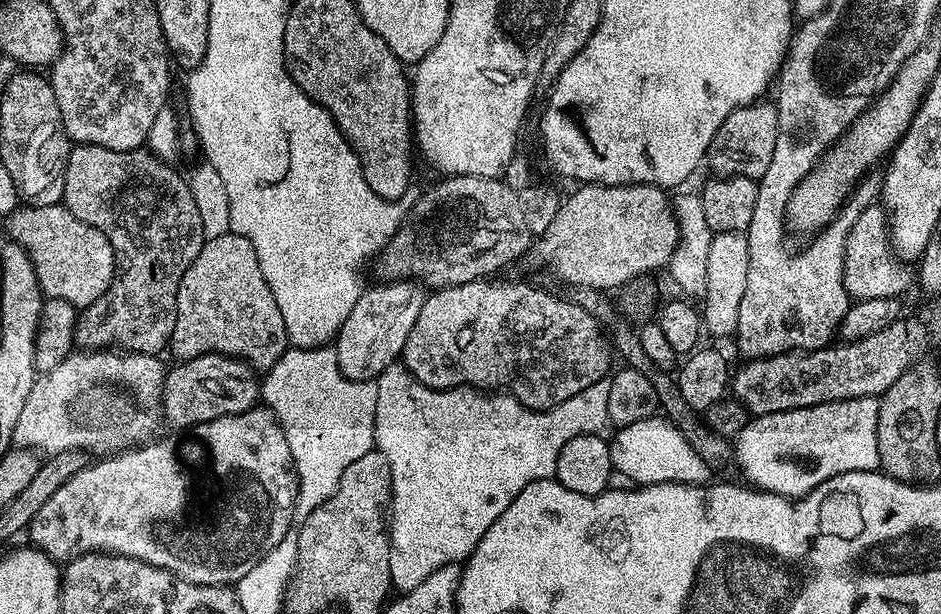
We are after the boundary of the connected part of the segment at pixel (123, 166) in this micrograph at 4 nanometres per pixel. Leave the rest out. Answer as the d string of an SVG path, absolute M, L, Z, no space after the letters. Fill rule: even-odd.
M76 144L66 162L66 170L64 171L64 194L62 203L65 208L70 210L70 214L74 214L74 218L82 218L82 222L86 222L90 226L94 226L98 230L102 230L106 234L106 238L110 238L110 246L116 255L116 277L118 277L118 290L116 290L116 322L112 328L108 330L76 330L76 344L84 350L108 350L113 346L119 346L121 349L146 353L148 355L159 355L169 347L171 338L174 334L174 324L177 321L177 296L178 286L183 274L190 266L190 262L194 262L194 258L198 258L198 254L204 245L205 236L202 230L202 219L198 212L198 206L195 205L194 194L191 193L189 181L183 176L180 177L175 172L175 167L169 164L169 161L161 160L155 152L145 150L144 148L135 148L127 152L126 150L110 150L106 146L94 146L93 144Z

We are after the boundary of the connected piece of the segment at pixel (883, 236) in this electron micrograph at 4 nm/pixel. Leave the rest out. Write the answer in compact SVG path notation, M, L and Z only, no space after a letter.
M879 203L860 211L854 226L848 231L846 254L844 255L844 285L853 301L882 298L891 300L914 284L914 272L892 246L888 226L888 214Z

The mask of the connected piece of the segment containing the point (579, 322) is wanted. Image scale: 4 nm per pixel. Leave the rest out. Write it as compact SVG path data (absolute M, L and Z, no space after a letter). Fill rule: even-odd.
M485 278L459 284L458 286L450 286L449 288L438 288L425 299L422 310L418 314L418 322L414 322L414 327L410 329L410 338L406 338L406 346L402 353L404 367L407 368L411 376L418 378L418 382L422 382L431 388L439 389L467 386L477 390L510 390L512 397L522 402L522 406L533 408L535 412L545 412L547 408L553 408L562 402L566 402L566 398L574 398L574 394L582 394L582 390L594 386L613 371L613 346L609 337L600 323L582 306L568 298L563 300L560 296L551 296L550 293L543 292L542 289L535 288L532 284L519 284L516 280L500 279Z

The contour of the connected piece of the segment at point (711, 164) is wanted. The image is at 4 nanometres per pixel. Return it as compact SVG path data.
M757 102L734 110L718 126L718 134L708 147L706 168L716 178L726 176L751 176L758 178L766 174L770 162L774 162L774 146L778 142L778 110L775 103Z

